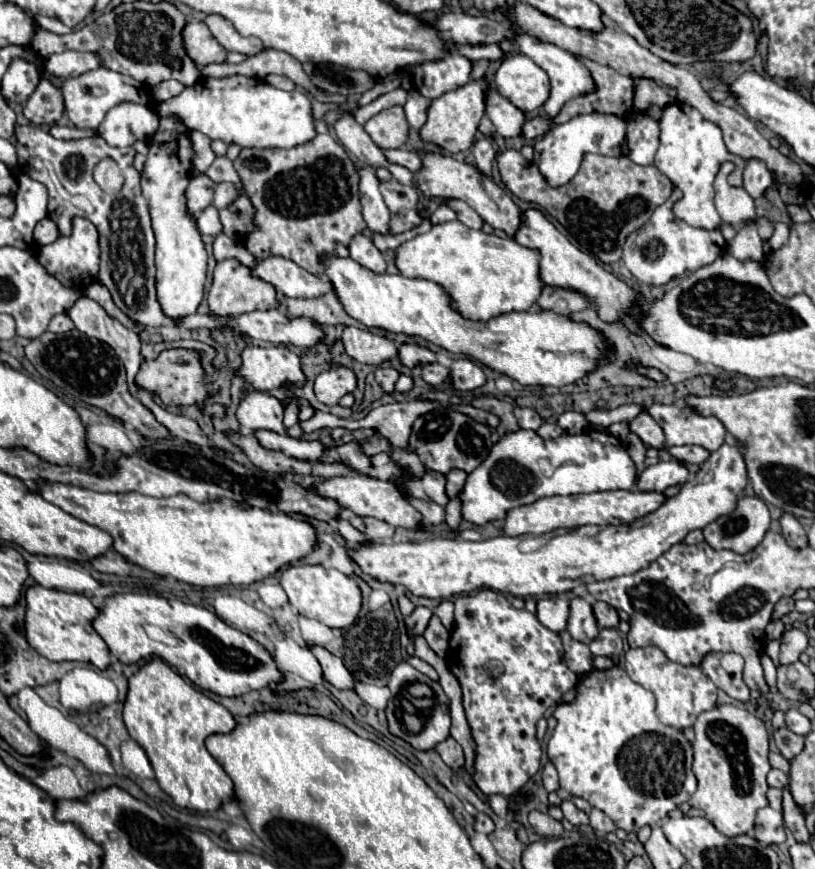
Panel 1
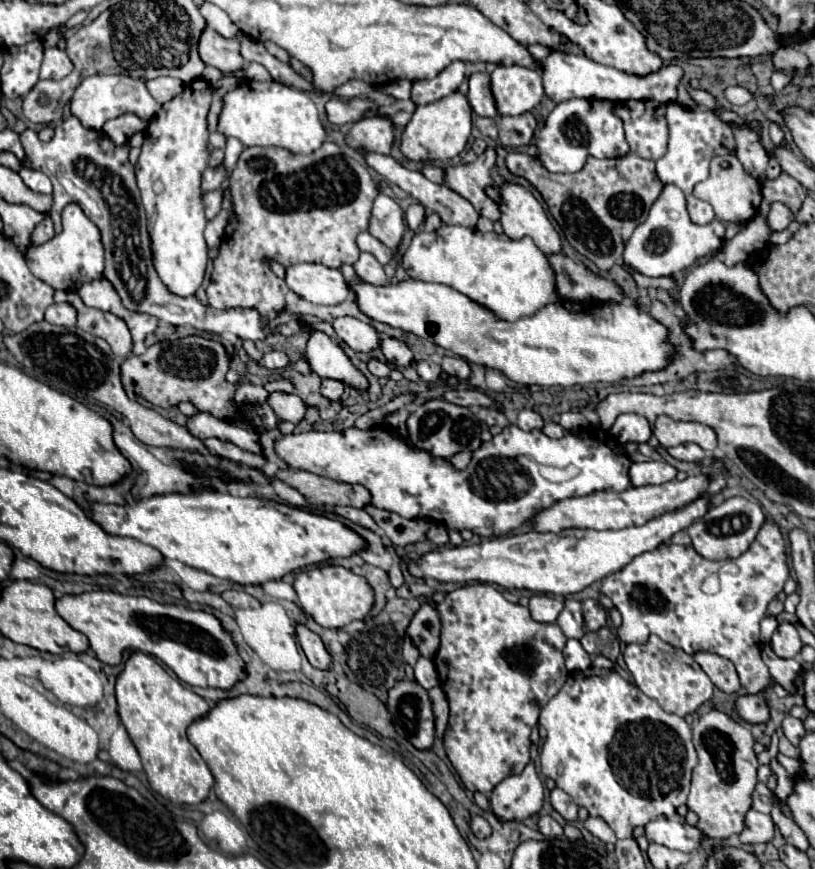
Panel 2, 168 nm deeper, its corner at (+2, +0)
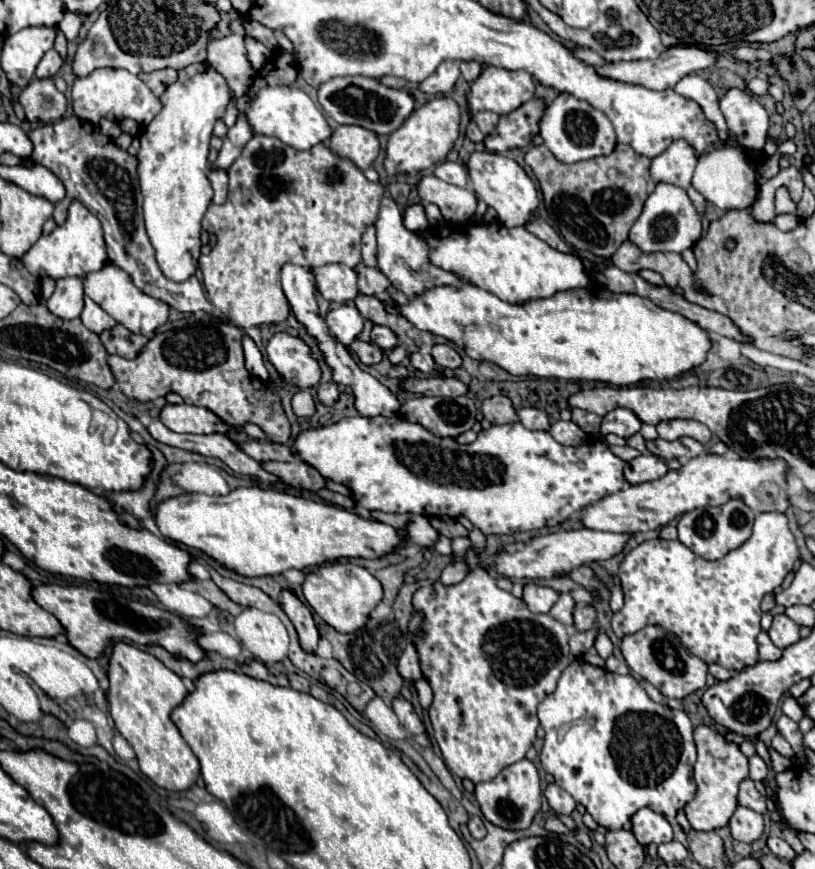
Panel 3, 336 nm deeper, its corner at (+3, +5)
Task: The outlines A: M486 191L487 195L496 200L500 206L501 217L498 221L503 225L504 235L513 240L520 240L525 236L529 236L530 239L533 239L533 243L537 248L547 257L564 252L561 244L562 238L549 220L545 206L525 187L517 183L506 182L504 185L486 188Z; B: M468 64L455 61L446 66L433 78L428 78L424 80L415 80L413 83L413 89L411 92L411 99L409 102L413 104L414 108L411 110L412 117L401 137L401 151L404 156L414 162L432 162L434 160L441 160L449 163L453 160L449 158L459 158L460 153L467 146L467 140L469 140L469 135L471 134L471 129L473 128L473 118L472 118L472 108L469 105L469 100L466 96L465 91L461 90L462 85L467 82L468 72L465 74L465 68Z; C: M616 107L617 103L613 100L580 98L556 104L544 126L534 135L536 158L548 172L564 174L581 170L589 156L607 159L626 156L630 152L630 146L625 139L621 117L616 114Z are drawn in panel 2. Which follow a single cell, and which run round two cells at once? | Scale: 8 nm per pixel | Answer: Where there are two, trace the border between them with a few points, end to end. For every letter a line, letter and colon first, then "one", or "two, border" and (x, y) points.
A: one
B: two, border (460, 89), (458, 88), (429, 103), (414, 106)
C: one

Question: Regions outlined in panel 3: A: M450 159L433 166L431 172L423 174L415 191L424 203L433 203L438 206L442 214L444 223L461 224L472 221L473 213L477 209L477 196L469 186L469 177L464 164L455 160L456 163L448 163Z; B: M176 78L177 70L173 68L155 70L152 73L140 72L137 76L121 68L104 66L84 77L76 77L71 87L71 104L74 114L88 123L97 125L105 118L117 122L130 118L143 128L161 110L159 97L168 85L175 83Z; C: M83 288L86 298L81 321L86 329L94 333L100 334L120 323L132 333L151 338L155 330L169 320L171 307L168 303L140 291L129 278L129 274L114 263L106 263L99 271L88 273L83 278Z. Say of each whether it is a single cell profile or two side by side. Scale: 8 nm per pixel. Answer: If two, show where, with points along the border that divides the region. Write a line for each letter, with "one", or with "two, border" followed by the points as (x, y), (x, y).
A: two, border (431, 173), (452, 184), (469, 187)
B: two, border (136, 76), (147, 86), (158, 97)
C: two, border (86, 297), (96, 302), (116, 324)

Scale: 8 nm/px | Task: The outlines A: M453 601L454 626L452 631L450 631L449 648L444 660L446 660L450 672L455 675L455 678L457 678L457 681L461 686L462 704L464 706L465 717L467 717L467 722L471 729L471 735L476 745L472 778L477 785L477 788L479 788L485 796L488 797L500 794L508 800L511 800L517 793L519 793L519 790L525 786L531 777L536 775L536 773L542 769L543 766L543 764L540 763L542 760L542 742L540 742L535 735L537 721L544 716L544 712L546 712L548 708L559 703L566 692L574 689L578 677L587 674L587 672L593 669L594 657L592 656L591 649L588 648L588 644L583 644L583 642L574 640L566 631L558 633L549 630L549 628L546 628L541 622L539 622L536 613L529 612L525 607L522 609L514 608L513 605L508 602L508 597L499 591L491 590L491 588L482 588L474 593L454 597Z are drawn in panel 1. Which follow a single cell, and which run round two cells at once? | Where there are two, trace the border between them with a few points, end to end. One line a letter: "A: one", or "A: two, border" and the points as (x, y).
A: two, border (560, 633), (563, 660), (577, 677)

